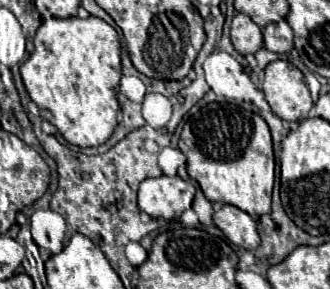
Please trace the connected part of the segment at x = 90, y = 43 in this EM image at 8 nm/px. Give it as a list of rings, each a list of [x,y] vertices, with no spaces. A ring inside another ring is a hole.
[[[90,16],[86,20],[82,18],[44,20],[34,36],[34,52],[20,66],[20,74],[32,102],[40,108],[40,116],[50,124],[54,124],[68,144],[78,148],[90,148],[104,144],[112,136],[118,124],[116,114],[120,110],[114,88],[118,88],[122,66],[120,66],[120,38],[110,24],[106,24],[96,16]]]

